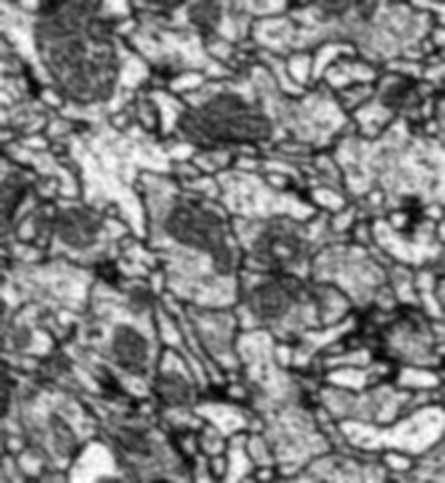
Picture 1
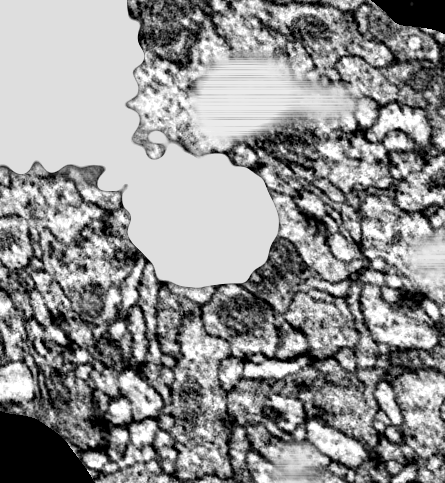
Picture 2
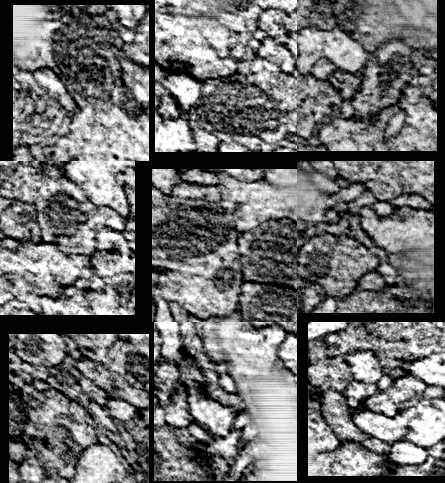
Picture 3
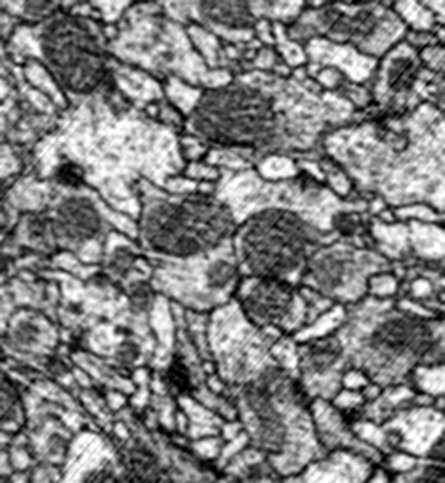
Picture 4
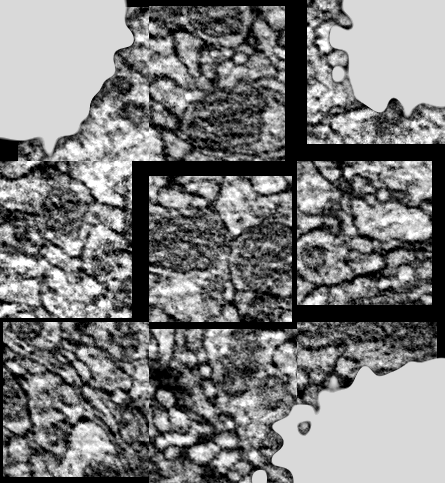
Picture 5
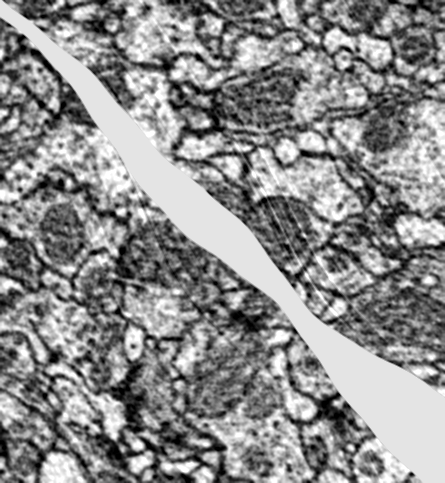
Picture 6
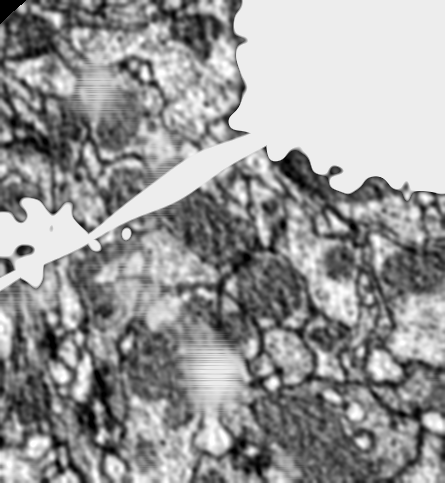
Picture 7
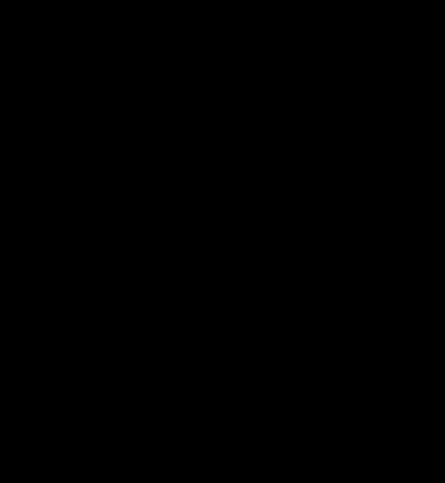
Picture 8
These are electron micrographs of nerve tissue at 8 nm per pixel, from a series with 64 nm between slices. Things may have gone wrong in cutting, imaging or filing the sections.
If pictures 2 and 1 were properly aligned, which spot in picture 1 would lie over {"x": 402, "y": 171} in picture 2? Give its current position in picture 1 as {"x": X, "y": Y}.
{"x": 355, "y": 101}

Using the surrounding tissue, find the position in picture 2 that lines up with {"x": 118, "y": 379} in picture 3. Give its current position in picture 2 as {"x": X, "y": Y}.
{"x": 66, "y": 307}

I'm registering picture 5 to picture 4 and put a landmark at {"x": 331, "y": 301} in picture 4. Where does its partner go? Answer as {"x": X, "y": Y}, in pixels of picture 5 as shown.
{"x": 317, "y": 284}

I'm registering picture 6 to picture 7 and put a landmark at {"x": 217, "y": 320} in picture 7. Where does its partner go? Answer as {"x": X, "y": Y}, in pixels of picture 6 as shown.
{"x": 237, "y": 315}

